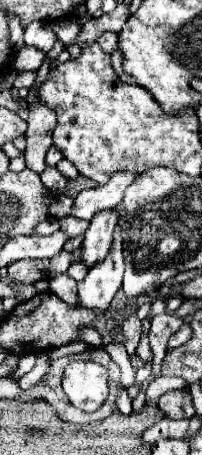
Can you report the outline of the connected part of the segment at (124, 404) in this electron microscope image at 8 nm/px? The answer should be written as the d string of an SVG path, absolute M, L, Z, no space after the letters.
M118 388L118 392L116 392L116 408L122 414L130 414L132 412L132 398L128 396L126 388Z

